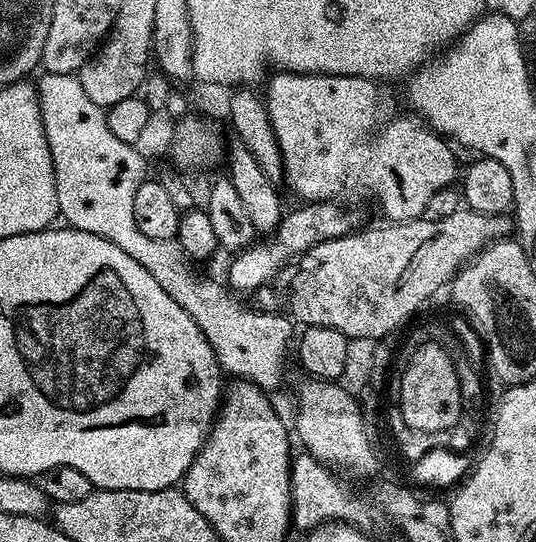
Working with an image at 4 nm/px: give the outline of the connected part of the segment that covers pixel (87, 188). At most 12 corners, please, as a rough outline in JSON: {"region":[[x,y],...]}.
{"region":[[77,74],[36,89],[56,200],[196,320],[223,371],[273,391],[292,322],[136,228],[147,177]]}

